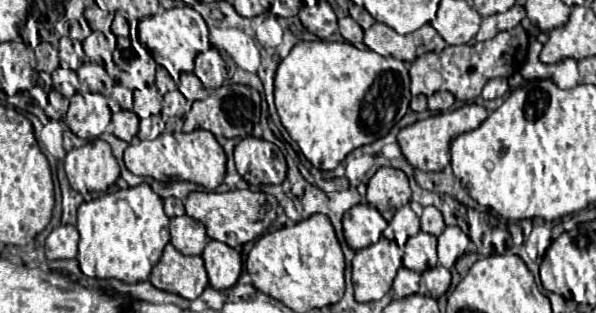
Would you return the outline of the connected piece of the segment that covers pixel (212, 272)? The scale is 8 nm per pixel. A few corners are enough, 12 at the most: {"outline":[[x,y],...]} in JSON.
{"outline":[[222,241],[202,253],[210,285],[224,291],[236,285],[242,257]]}

